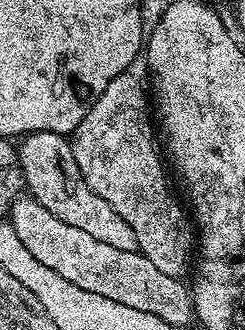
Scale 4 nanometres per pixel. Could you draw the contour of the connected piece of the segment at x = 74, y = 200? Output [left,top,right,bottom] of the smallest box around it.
[16,133,138,251]

